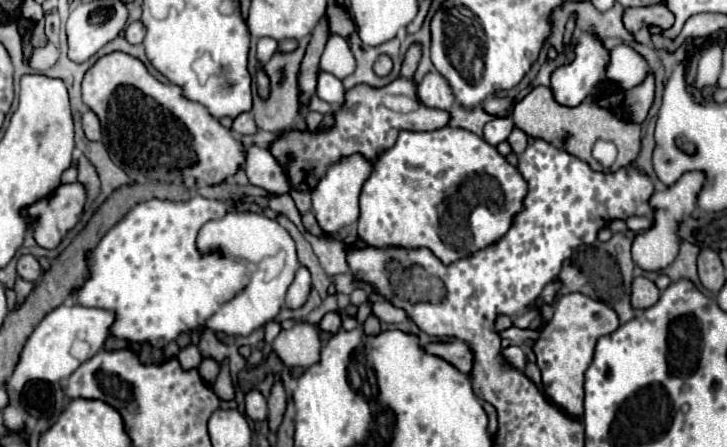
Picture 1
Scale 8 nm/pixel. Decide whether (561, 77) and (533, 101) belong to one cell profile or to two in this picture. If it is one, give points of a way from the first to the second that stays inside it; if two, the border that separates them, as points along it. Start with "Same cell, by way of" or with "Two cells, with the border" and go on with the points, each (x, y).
Two cells, with the border (549, 86), (554, 100), (562, 106), (575, 108), (587, 100), (596, 100)

